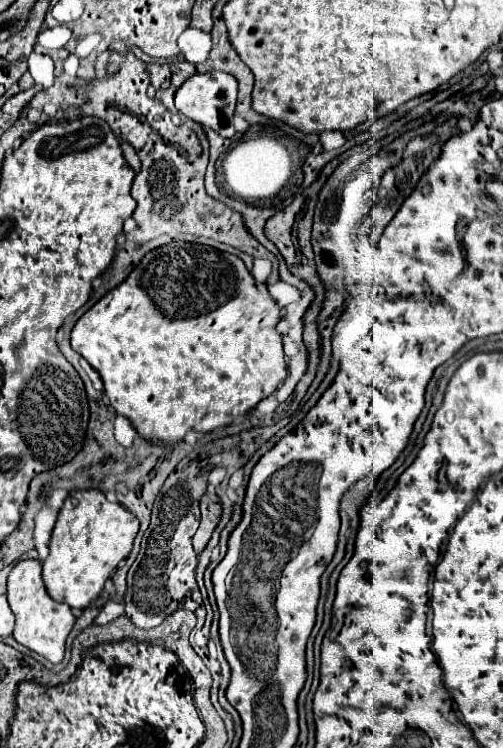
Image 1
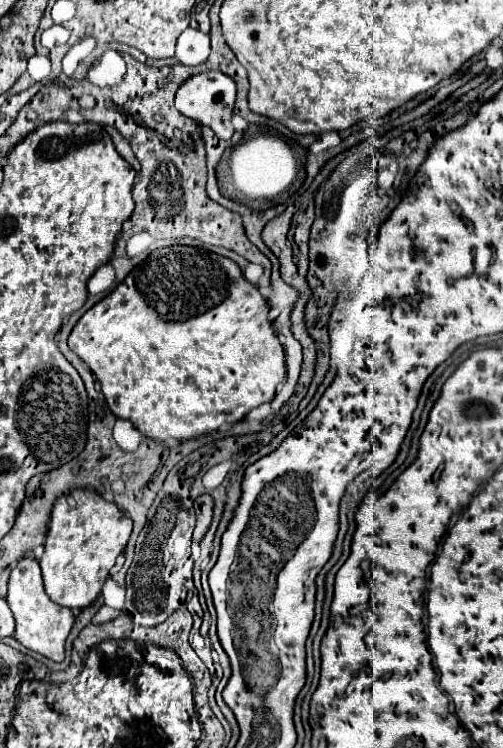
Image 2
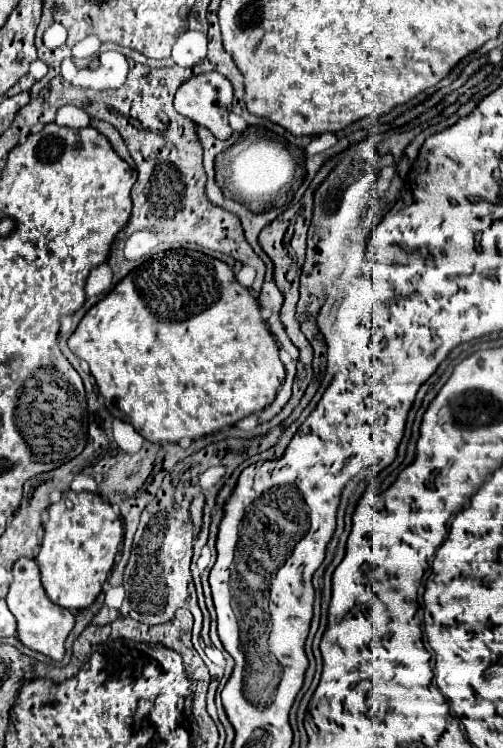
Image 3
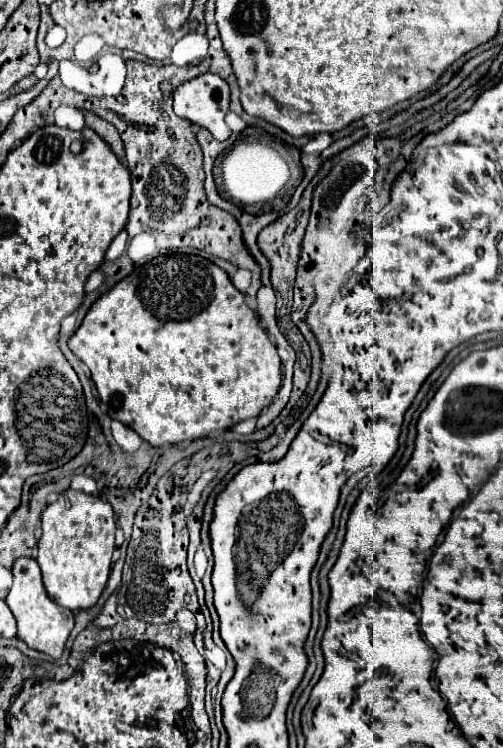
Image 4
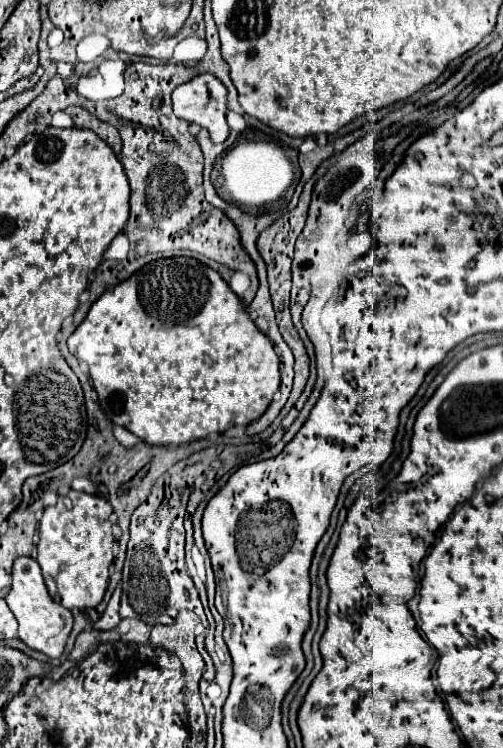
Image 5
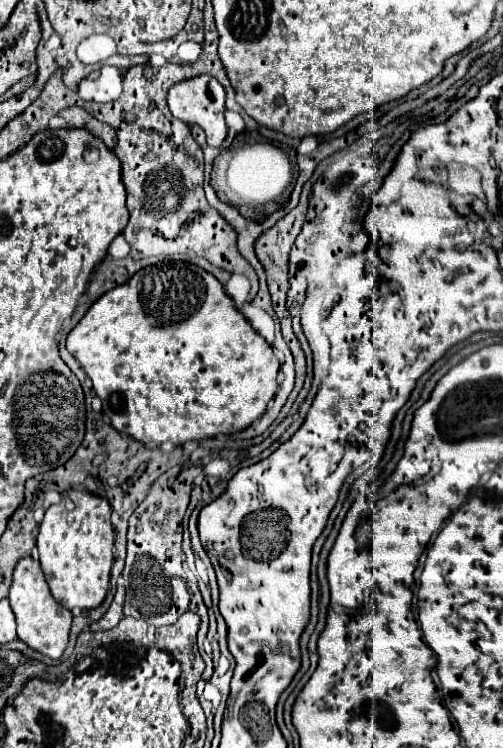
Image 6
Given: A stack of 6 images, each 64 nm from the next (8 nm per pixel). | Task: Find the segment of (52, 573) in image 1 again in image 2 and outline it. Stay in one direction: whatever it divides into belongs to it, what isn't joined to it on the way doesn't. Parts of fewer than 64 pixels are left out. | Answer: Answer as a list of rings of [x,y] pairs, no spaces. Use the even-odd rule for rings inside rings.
[[[72,490],[69,496],[58,498],[52,510],[44,556],[40,558],[46,594],[66,608],[90,606],[102,592],[102,584],[106,582],[116,558],[124,552],[130,534],[130,516],[126,516],[114,502],[106,502],[98,492]]]

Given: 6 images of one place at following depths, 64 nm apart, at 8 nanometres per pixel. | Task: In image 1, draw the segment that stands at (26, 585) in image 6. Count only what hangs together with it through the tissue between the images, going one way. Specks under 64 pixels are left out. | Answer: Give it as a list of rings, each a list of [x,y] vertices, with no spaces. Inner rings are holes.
[[[20,560],[10,576],[8,576],[8,602],[10,608],[16,616],[16,628],[14,628],[14,638],[22,646],[34,650],[36,654],[44,656],[48,662],[58,664],[64,658],[64,644],[66,638],[74,626],[74,614],[68,604],[54,602],[42,580],[42,562],[40,560]]]

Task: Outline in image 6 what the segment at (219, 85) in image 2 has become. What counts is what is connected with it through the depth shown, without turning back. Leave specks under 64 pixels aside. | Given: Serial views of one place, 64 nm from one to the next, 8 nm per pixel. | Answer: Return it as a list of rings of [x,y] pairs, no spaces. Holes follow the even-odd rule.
[[[202,74],[186,82],[178,82],[168,92],[168,106],[174,118],[180,118],[186,124],[198,124],[206,132],[208,146],[220,146],[228,134],[228,128],[224,124],[224,110],[226,110],[224,100],[226,100],[226,92],[222,84],[210,74]]]

